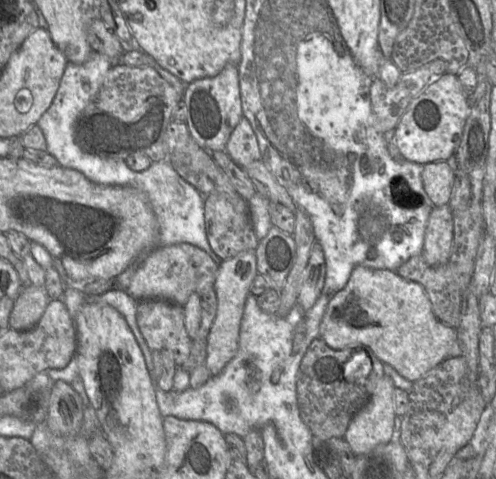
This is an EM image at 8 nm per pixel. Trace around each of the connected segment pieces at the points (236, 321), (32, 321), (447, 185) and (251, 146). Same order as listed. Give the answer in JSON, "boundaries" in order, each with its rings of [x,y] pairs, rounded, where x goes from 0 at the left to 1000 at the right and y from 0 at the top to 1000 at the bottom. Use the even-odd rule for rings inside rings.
{"boundaries":[[[[512,522],[486,526],[468,539],[448,543],[440,551],[429,597],[438,622],[438,649],[419,697],[417,737],[411,756],[425,785],[442,781],[478,735],[496,622],[504,614],[506,591],[520,570],[516,551]]],[[[46,597],[18,662],[18,683],[30,691],[60,689],[85,662],[101,620],[87,597]]],[[[915,326],[909,334],[855,342],[849,367],[855,395],[873,428],[901,426],[919,370]]],[[[490,242],[458,296],[454,315],[484,349],[526,334],[518,284],[504,253]]]]}

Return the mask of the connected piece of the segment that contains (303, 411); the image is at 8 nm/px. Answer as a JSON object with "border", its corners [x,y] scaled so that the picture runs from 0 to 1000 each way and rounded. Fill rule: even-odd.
{"border":[[[645,701],[637,704],[607,749],[597,783],[599,843],[609,879],[633,912],[694,914],[712,868],[742,837],[772,785],[772,758],[742,724],[675,731],[663,724]],[[720,729],[742,735],[750,752],[750,768],[740,787],[706,797],[694,787],[694,762]]]}

